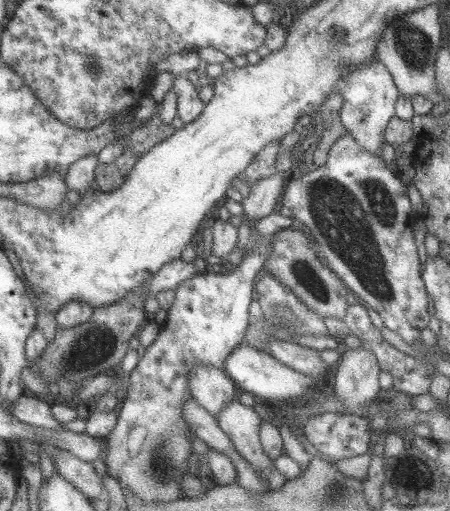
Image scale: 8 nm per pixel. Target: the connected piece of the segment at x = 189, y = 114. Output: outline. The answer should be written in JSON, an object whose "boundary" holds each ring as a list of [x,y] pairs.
{"boundary":[[[175,75],[172,89],[178,96],[177,115],[185,124],[198,119],[207,103],[200,99],[199,86],[191,76]]]}

